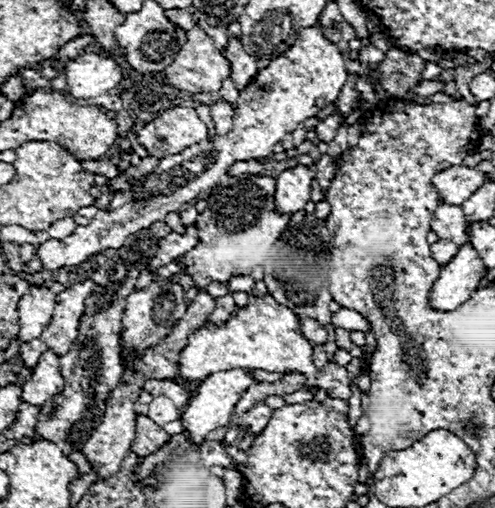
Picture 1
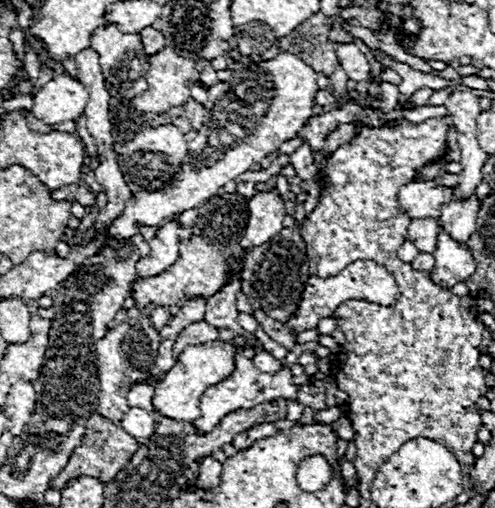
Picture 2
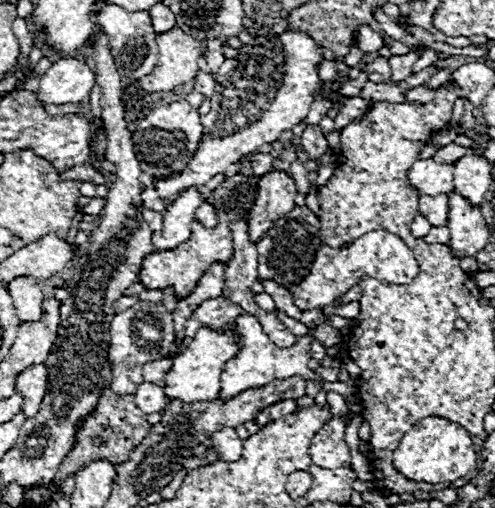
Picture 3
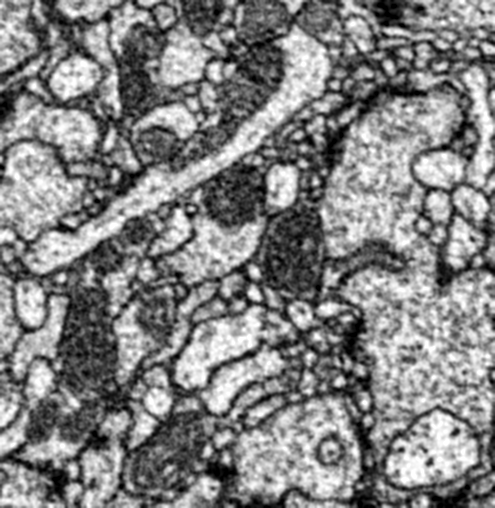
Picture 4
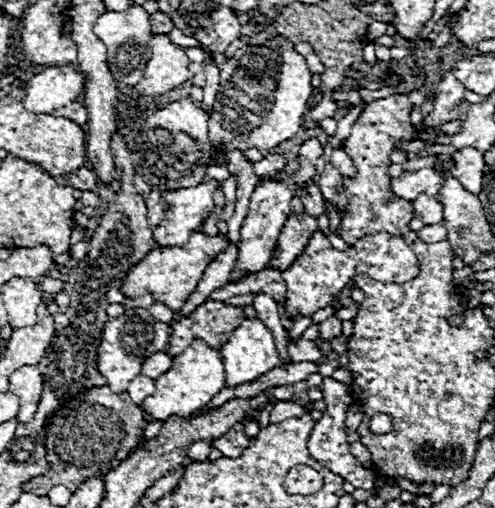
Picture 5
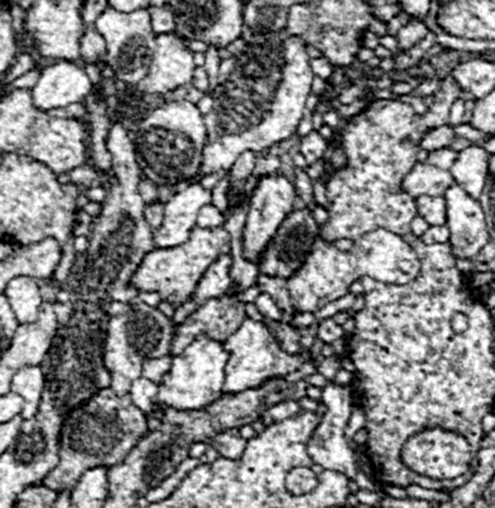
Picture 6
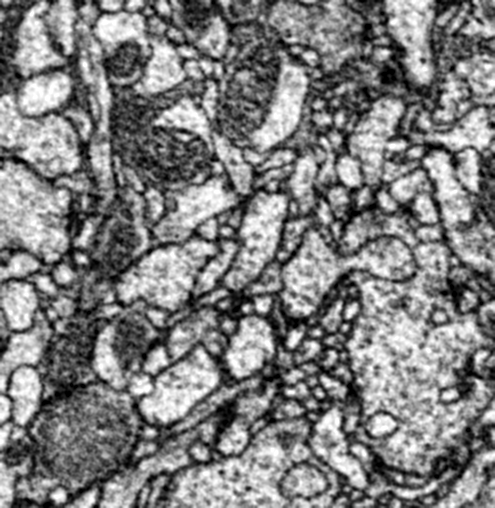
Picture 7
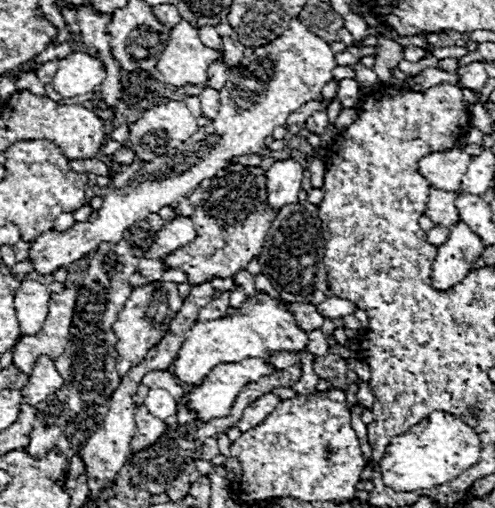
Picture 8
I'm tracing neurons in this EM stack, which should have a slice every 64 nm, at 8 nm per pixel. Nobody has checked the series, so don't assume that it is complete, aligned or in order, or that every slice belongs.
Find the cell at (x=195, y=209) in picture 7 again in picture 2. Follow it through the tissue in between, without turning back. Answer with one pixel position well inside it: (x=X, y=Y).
(x=165, y=249)

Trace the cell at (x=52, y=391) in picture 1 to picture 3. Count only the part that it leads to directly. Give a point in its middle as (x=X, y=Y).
(x=32, y=383)

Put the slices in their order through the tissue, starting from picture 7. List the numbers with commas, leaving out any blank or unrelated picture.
7, 5, 6, 3, 2, 4, 8, 1

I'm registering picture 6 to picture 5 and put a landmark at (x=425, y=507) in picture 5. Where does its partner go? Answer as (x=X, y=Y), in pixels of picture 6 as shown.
(x=425, y=507)

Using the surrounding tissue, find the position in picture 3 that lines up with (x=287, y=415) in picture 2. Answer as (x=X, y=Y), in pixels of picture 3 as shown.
(x=303, y=390)

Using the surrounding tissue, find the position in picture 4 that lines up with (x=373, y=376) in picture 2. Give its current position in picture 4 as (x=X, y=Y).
(x=388, y=350)

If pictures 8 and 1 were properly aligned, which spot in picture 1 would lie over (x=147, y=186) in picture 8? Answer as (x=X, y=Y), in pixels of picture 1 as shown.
(x=154, y=191)

